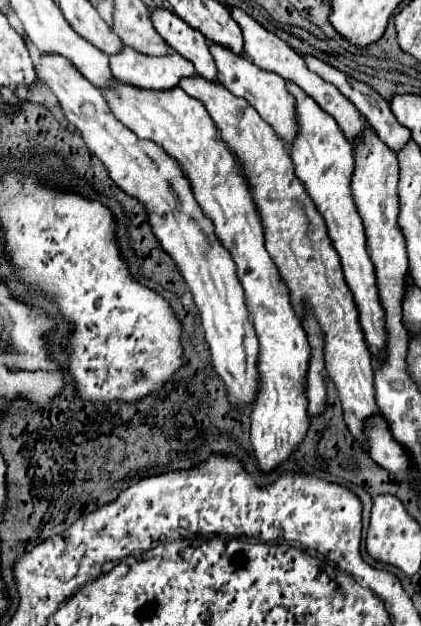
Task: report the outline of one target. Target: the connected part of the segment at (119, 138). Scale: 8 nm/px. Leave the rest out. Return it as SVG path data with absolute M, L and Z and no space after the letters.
M43 53L35 73L37 81L55 93L65 117L81 131L85 145L95 157L103 161L111 179L125 193L145 203L153 233L157 235L161 247L177 263L185 283L193 293L205 329L205 339L209 343L213 367L225 381L231 403L237 407L243 403L253 403L257 393L259 351L255 329L249 323L249 313L243 301L243 287L235 275L233 257L213 233L211 221L203 215L199 203L193 197L189 179L183 175L177 161L171 159L159 145L149 139L139 139L131 129L117 121L99 89L89 79L85 79L67 57L57 53Z

